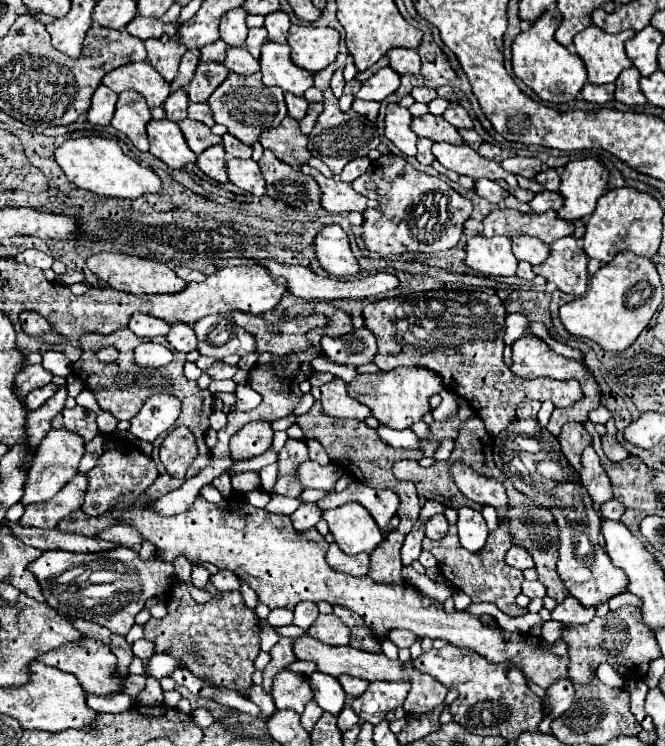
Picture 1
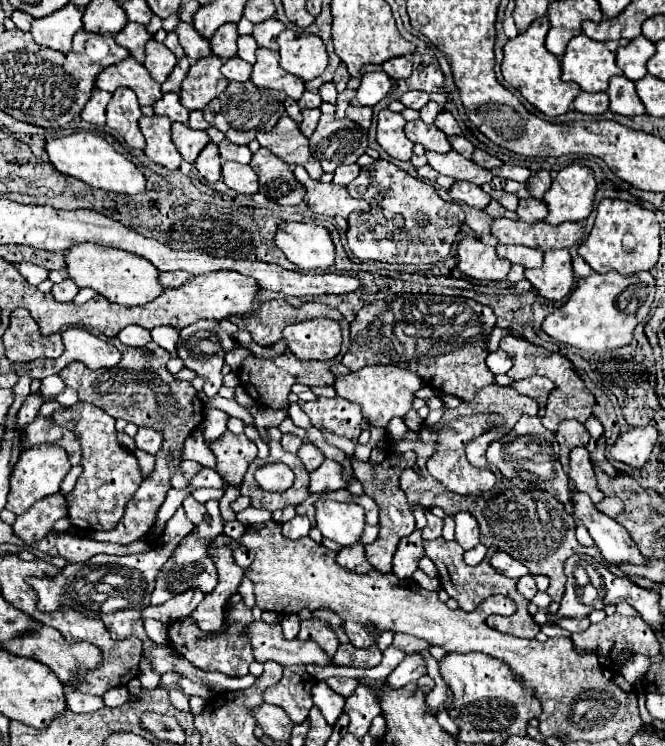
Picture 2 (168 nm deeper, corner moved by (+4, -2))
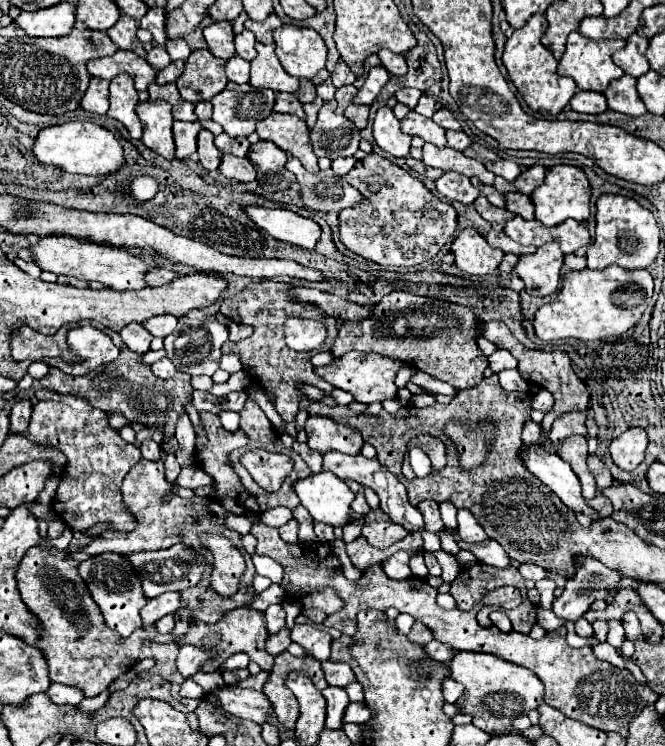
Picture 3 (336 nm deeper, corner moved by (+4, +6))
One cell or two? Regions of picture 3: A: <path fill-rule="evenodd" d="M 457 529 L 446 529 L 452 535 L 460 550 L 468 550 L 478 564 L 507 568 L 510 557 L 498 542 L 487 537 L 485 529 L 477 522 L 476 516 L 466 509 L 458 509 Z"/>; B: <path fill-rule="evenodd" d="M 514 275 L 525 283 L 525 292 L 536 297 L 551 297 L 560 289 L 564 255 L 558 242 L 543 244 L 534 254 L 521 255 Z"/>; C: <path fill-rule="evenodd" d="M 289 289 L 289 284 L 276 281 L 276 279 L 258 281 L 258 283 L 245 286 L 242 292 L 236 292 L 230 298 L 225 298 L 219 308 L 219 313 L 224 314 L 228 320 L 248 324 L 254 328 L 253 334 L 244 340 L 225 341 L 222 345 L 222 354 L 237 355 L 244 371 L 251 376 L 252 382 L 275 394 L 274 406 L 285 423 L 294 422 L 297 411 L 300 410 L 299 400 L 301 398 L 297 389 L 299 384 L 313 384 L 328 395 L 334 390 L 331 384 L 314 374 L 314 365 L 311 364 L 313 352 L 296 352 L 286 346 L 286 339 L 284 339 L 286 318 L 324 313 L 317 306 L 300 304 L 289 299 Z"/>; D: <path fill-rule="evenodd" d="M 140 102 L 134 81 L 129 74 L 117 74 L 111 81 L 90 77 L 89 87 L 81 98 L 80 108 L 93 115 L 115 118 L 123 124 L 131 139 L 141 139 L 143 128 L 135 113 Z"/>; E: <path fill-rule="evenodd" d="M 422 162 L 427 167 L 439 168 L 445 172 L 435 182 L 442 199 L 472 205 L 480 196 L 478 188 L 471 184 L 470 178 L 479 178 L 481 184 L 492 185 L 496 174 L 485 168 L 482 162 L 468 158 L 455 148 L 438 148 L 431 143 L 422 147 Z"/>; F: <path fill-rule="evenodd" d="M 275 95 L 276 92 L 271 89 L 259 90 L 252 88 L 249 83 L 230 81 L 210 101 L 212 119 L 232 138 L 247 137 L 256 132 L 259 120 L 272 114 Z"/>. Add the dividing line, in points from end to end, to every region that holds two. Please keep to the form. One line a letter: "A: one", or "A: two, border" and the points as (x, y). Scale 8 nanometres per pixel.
A: two, border (457, 529), (459, 537), (467, 542), (488, 539)
B: one
C: one
D: two, border (110, 81), (108, 85), (109, 104), (105, 116)
E: two, border (445, 172), (448, 170), (457, 171), (466, 175), (469, 179)
F: one

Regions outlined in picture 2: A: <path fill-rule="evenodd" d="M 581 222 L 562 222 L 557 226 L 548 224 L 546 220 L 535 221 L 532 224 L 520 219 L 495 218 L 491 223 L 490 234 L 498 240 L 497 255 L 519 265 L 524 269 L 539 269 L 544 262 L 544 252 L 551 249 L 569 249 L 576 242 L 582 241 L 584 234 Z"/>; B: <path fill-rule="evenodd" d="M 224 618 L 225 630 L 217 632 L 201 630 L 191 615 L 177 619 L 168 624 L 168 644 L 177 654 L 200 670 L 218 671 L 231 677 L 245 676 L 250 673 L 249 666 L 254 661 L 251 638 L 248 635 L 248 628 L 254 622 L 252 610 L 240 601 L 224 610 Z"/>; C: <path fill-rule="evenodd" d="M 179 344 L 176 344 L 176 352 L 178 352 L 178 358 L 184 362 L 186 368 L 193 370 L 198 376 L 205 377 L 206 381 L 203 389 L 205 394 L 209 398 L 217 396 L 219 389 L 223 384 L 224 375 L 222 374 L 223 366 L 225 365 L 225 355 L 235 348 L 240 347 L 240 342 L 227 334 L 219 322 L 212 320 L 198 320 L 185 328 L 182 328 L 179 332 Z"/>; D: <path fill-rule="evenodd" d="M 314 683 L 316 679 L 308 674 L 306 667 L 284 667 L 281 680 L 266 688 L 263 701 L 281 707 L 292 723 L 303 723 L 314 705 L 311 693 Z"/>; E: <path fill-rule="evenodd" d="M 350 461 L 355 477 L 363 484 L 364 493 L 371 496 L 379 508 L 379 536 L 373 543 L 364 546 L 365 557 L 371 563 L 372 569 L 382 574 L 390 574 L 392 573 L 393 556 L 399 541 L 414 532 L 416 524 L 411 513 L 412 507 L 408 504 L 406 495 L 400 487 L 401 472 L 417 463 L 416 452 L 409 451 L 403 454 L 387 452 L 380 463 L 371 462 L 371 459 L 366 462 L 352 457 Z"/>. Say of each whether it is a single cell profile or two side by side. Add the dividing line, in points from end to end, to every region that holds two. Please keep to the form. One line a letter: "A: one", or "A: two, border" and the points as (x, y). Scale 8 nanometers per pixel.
A: two, border (498, 244), (502, 242), (521, 243), (529, 247), (535, 247), (543, 253)
B: one
C: one
D: one
E: one

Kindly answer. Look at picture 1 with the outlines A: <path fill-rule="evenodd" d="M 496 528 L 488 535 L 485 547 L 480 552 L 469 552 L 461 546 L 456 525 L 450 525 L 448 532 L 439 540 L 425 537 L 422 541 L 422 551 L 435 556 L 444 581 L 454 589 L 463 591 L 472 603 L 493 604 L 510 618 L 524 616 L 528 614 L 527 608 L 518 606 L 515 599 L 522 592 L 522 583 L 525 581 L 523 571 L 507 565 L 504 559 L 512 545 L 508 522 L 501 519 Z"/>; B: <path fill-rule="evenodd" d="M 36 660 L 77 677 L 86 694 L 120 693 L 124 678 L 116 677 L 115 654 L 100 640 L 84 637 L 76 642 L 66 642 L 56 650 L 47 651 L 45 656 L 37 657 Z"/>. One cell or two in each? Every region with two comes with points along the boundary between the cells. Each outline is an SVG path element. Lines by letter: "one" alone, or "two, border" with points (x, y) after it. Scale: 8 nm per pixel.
A: one
B: one

